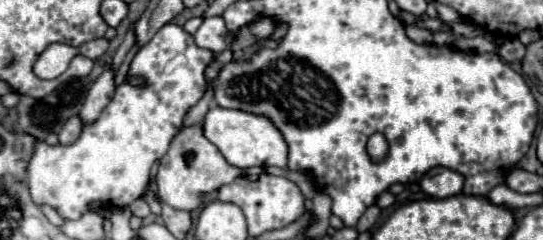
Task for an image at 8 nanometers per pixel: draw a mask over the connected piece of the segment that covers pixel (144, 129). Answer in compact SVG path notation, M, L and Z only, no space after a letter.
M163 26L131 60L131 74L143 76L147 86L127 86L127 82L117 86L115 96L99 120L85 126L75 144L35 144L27 166L27 182L33 202L49 204L63 218L77 220L83 212L87 212L87 206L93 200L115 208L125 208L137 200L149 184L151 166L167 152L171 138L181 128L183 116L203 96L203 68L211 60L213 54L195 46L193 36L181 26Z

